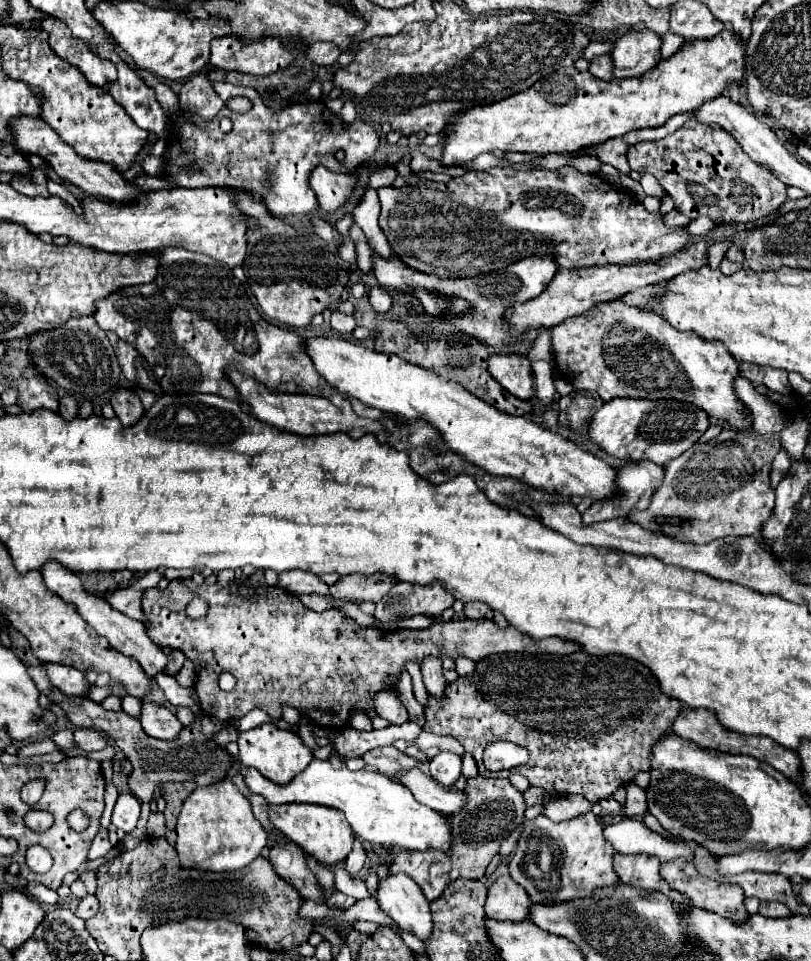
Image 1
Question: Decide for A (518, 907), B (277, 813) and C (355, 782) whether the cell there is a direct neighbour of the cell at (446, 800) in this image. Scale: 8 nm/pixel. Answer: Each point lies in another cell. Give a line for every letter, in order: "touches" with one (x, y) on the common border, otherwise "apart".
A: apart
B: apart
C: touches (417, 800)

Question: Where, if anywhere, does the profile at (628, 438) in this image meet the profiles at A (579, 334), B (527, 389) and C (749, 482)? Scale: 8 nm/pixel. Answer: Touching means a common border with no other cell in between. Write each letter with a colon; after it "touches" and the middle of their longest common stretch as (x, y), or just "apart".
A: touches (660, 399)
B: apart
C: touches (681, 454)

